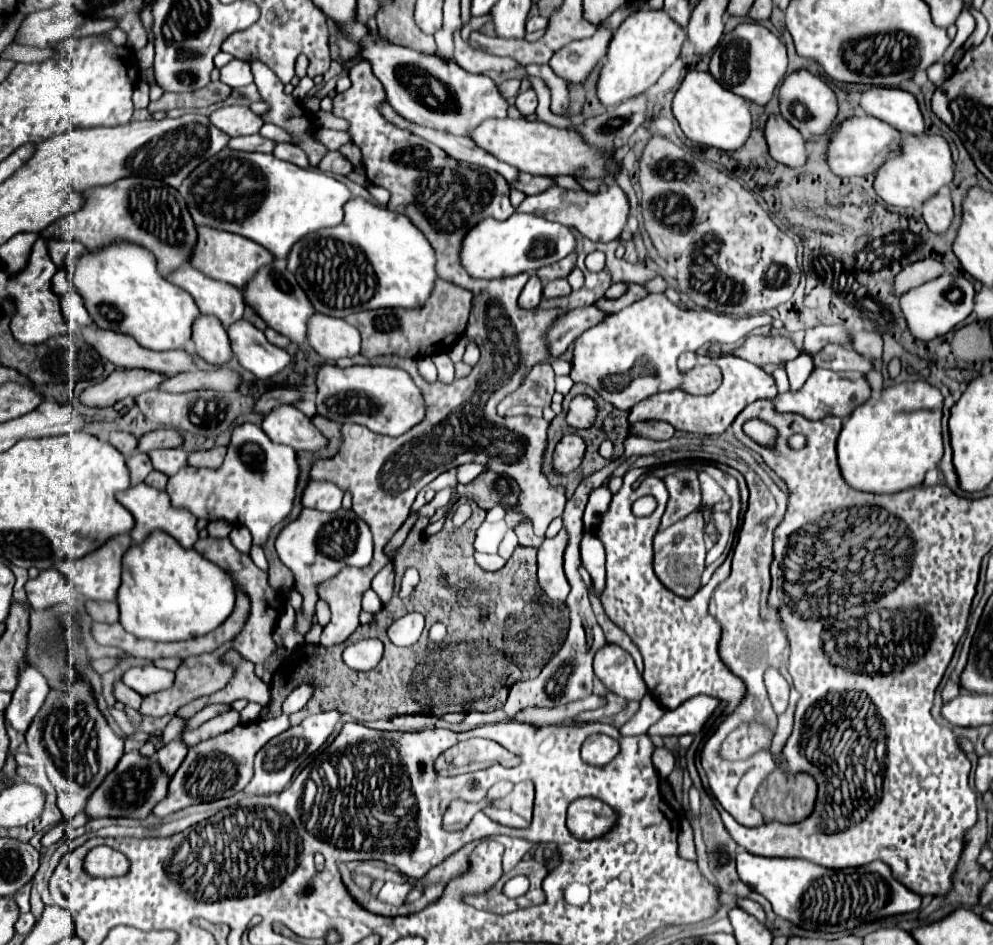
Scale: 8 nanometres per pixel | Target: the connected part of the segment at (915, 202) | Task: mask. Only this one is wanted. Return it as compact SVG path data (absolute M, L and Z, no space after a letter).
M905 135L905 143L901 143L901 155L897 159L889 159L875 171L875 191L877 195L895 207L913 207L921 209L923 201L935 195L943 185L953 179L953 159L949 145L939 135Z

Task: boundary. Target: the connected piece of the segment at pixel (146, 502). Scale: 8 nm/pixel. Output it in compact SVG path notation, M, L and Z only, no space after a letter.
M141 483L141 485L129 487L129 489L125 489L125 491L119 491L119 493L117 493L117 501L119 501L123 507L127 507L127 511L129 511L129 513L133 515L133 519L135 519L135 525L133 525L133 529L131 529L131 533L129 533L135 543L141 543L141 539L145 539L145 537L149 535L149 531L155 531L155 529L161 529L161 531L173 535L185 549L191 549L193 543L197 541L197 527L195 527L197 517L195 517L193 513L185 511L185 509L173 507L171 501L169 501L169 495L167 495L165 491L159 491L159 489L155 489L155 487L149 487L149 485L145 485L145 483Z

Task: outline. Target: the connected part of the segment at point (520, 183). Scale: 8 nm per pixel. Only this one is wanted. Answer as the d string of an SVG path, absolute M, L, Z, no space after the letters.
M521 173L521 179L517 179L517 183L511 183L511 189L523 191L525 195L533 195L533 193L545 191L551 185L553 185L553 181L549 177L537 177L537 175Z

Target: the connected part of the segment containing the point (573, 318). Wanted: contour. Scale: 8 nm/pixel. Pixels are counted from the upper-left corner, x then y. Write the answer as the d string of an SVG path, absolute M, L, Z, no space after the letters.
M595 305L573 309L567 315L559 317L555 321L555 325L549 329L551 357L559 357L583 331L601 323L601 319L605 319L605 317L607 317L607 313Z

